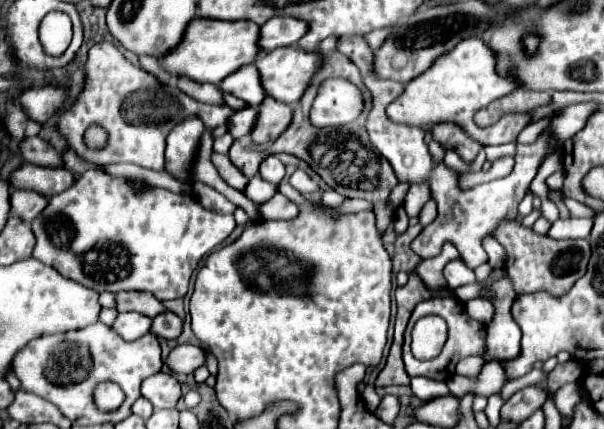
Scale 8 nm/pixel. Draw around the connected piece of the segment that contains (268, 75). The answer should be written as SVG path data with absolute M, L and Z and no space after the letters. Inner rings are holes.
M281 47L257 57L255 67L269 97L287 105L295 105L319 63L321 57L317 51L305 53L297 47Z

